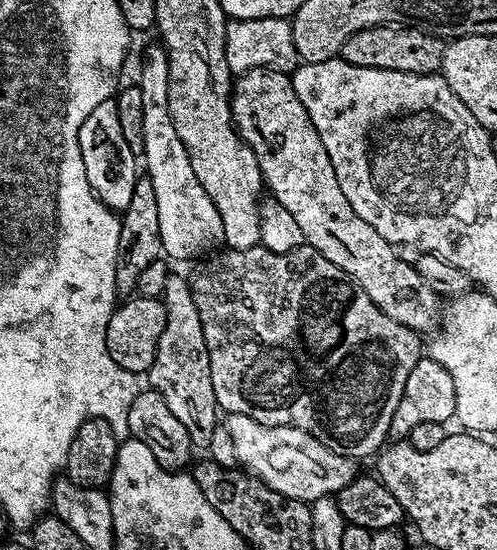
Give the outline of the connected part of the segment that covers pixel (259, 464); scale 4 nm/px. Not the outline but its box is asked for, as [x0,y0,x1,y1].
[224,414,360,502]

